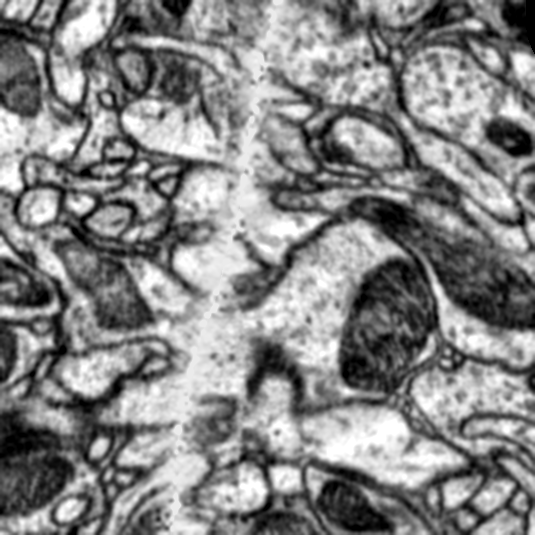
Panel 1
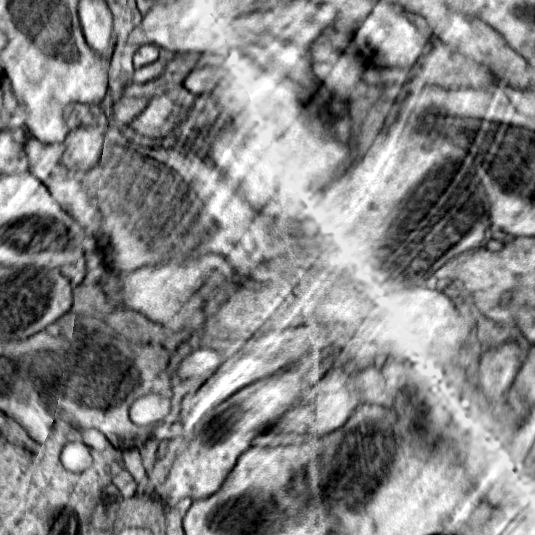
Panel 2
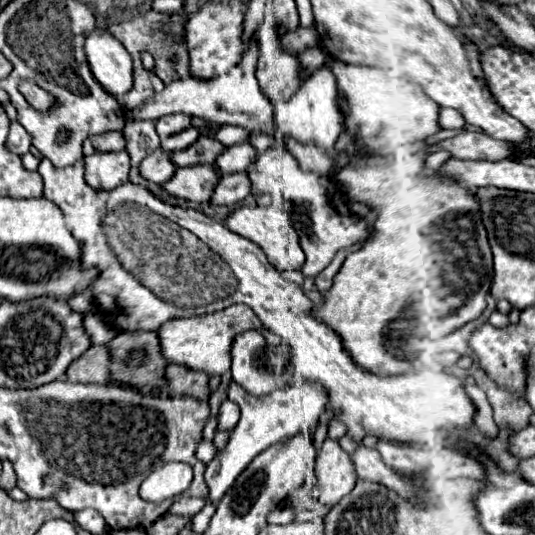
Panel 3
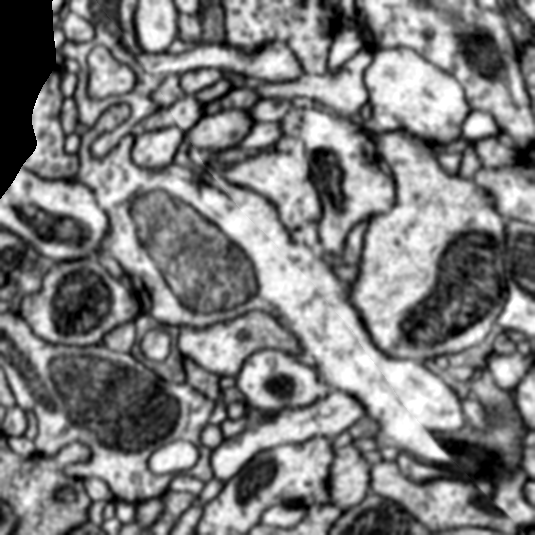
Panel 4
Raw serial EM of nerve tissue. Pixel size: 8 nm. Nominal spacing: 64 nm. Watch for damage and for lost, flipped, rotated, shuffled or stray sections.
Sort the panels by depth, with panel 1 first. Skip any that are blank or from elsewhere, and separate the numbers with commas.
1, 2, 3, 4

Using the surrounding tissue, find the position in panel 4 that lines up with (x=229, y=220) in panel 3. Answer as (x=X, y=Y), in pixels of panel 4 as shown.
(x=236, y=175)

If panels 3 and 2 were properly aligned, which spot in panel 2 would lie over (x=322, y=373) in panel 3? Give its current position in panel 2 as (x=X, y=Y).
(x=339, y=309)

